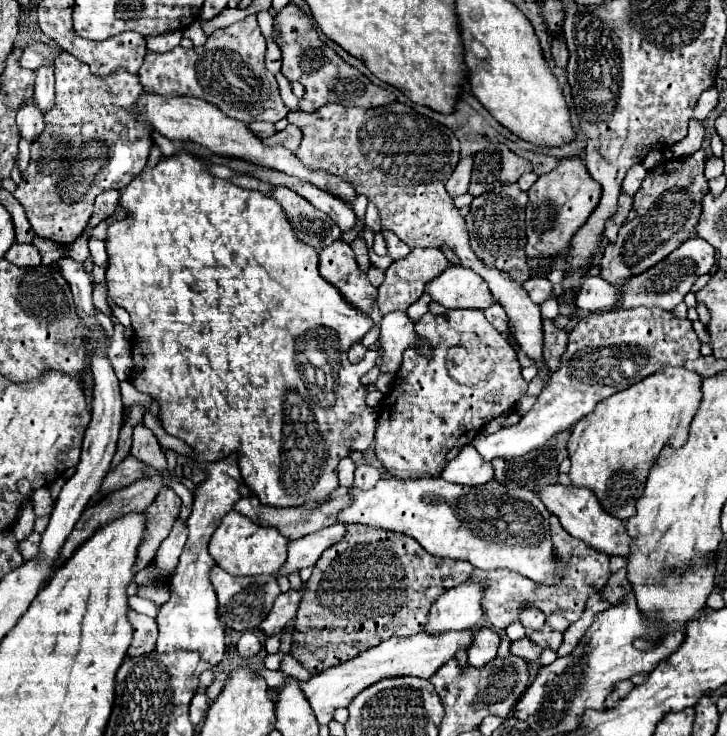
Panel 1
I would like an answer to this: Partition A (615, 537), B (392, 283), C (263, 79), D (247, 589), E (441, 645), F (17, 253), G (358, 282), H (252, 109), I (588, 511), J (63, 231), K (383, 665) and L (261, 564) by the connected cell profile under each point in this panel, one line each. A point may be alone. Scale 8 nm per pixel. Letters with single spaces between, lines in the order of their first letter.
A I
B
C H
D
E K
F
G
J
L

